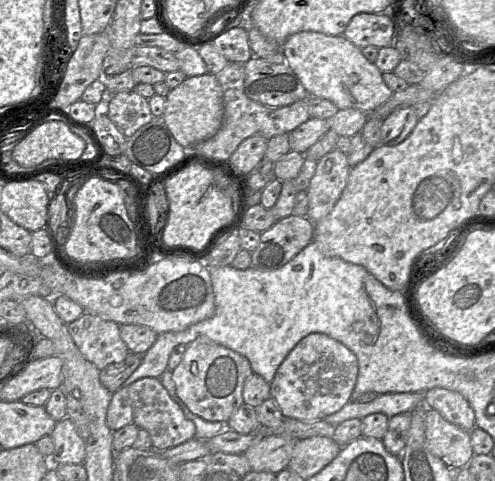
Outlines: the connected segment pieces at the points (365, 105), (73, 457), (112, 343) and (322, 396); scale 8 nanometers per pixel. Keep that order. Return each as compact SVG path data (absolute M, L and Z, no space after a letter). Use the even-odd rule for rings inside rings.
M315 31L298 32L283 42L281 50L285 62L297 75L309 96L328 99L339 110L355 108L371 113L393 94L383 81L382 72L344 35L332 36Z
M65 417L58 421L51 433L54 442L54 452L50 463L53 464L83 464L86 450L85 443L75 424Z
M83 313L67 326L79 351L99 370L123 361L129 353L119 334L120 325L114 321Z
M323 333L301 339L278 367L270 395L285 419L322 420L339 411L350 399L358 376L356 355L341 342Z

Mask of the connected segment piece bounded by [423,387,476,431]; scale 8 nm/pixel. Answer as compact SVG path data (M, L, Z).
M437 387L423 394L424 405L438 411L447 421L467 431L476 426L475 412L460 393Z

